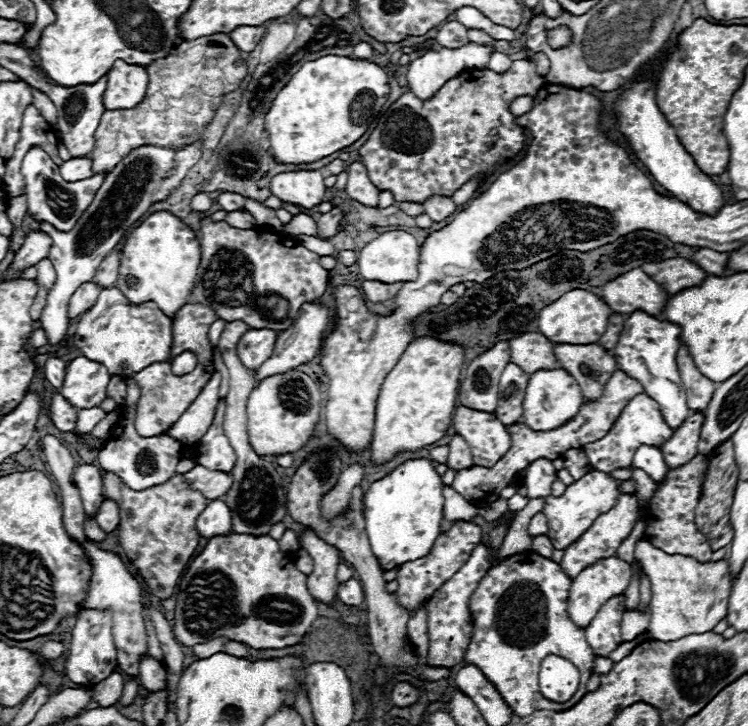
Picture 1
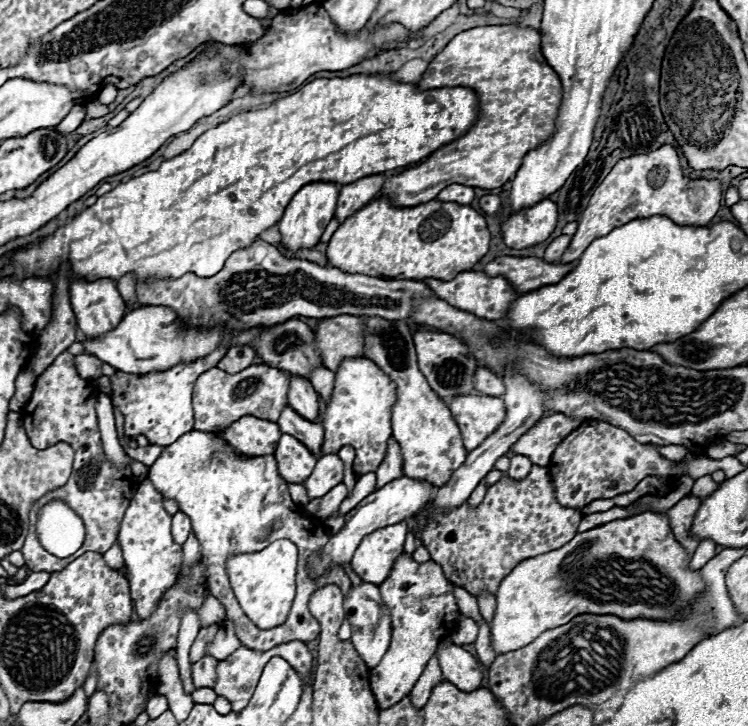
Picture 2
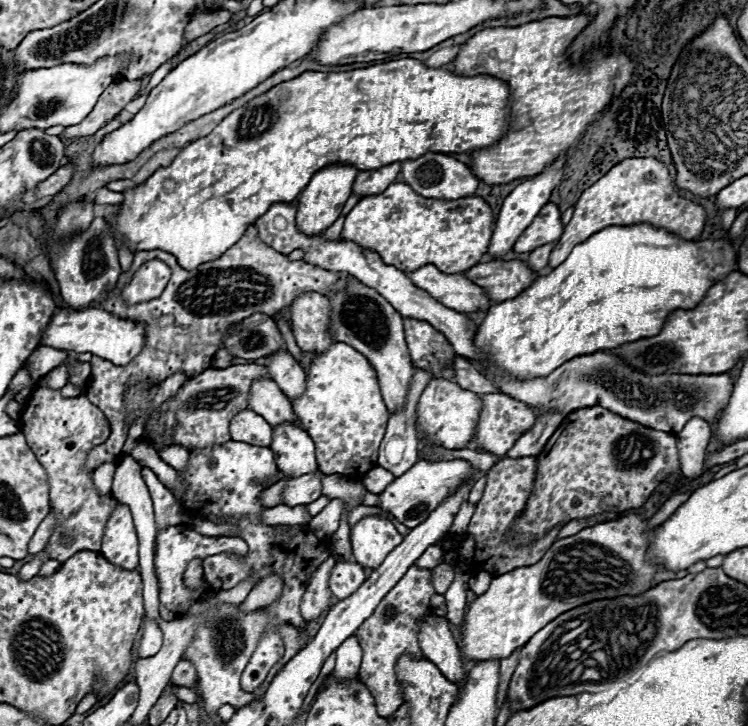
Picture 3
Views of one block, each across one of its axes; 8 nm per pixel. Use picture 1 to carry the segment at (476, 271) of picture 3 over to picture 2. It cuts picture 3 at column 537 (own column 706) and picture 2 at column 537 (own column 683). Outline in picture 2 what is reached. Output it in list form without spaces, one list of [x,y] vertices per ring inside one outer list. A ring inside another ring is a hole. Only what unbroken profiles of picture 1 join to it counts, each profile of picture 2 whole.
[[[500,256],[484,266],[488,276],[506,276],[516,292],[532,292],[536,288],[556,284],[562,280],[576,262],[544,262],[540,258],[516,258],[516,256]]]

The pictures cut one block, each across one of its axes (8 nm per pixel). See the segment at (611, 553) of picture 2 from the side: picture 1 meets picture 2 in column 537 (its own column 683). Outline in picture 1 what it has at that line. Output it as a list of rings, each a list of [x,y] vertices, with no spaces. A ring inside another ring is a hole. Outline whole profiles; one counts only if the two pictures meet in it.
[[[646,538],[636,542],[634,558],[642,564],[652,584],[652,618],[648,632],[656,640],[674,642],[688,634],[712,632],[714,626],[726,618],[732,578],[728,572],[728,564],[724,560],[702,564],[690,556],[666,554],[654,548]]]

